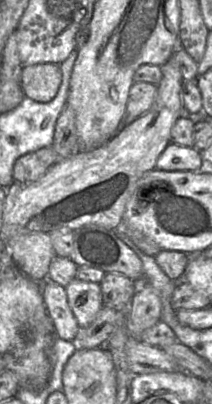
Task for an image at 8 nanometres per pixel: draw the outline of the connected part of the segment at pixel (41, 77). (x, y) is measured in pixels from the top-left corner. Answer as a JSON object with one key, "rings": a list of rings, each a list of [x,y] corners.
{"rings":[[[35,64],[22,69],[20,84],[26,97],[39,103],[49,103],[57,96],[62,78],[60,65]]]}

